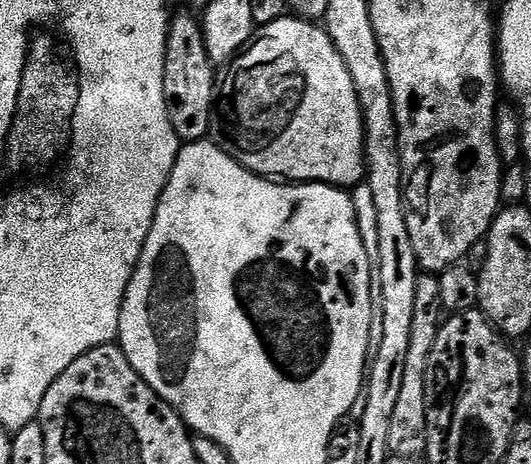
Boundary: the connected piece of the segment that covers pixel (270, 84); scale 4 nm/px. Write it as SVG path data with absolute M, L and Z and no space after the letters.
M282 17L275 21L271 21L270 24L262 26L260 30L256 32L255 38L250 42L249 46L244 51L238 54L237 58L232 63L228 64L227 70L229 71L219 83L219 98L215 103L215 114L211 124L211 139L216 143L218 147L222 147L227 154L231 156L235 161L239 161L249 171L255 172L262 177L280 177L285 181L300 181L302 183L331 183L335 187L342 189L352 189L362 182L365 178L365 130L363 129L363 121L361 120L361 106L359 105L359 97L355 93L355 85L351 81L351 73L347 73L347 65L343 65L343 57L339 57L339 53L335 49L335 45L331 41L331 37L325 32L324 26L318 25L316 22L308 22L305 19L296 17Z

